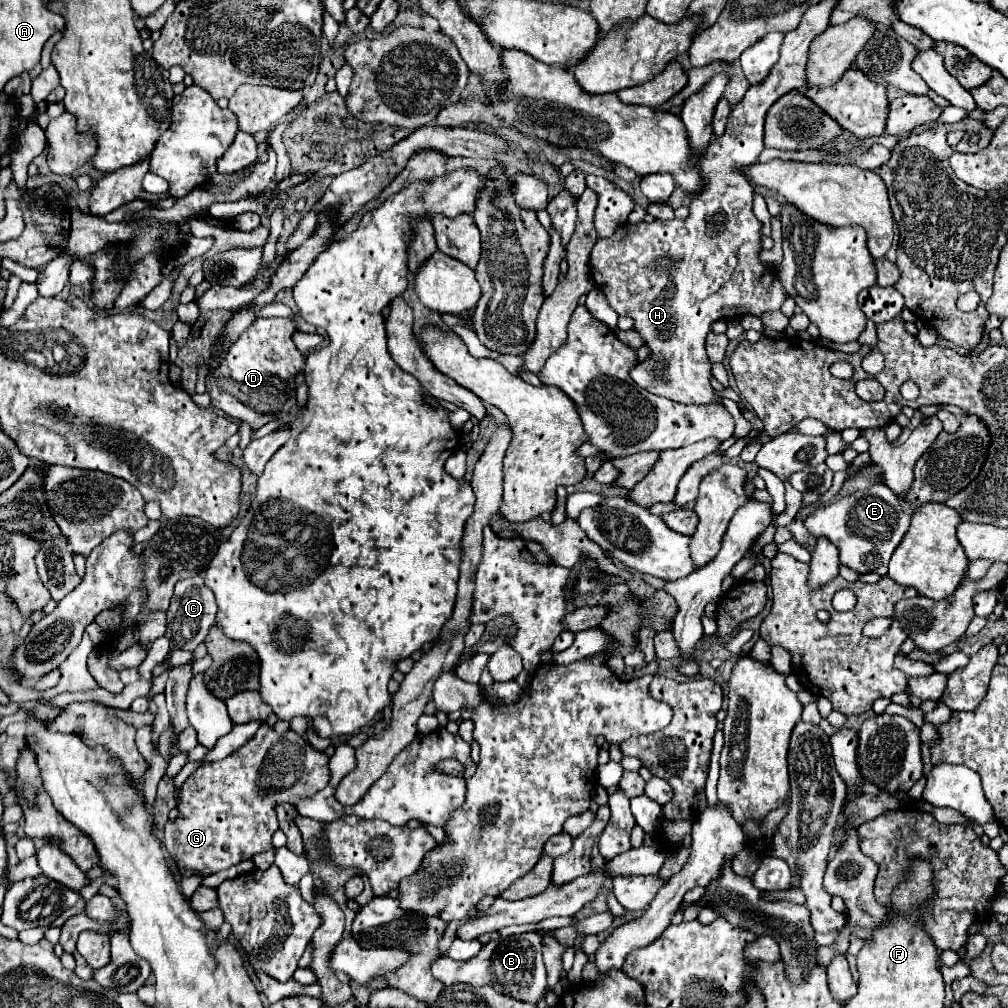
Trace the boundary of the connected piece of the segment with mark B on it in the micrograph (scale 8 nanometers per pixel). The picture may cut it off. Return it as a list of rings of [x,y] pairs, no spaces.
[[[526,932],[526,934],[520,934],[520,936],[510,936],[510,940],[506,938],[494,938],[490,940],[488,944],[482,946],[480,954],[470,958],[470,960],[452,960],[448,956],[444,958],[438,958],[434,964],[432,964],[432,974],[444,982],[446,986],[448,984],[468,984],[468,986],[492,986],[496,990],[500,990],[502,994],[512,994],[514,998],[524,998],[524,1002],[538,1002],[538,998],[546,992],[546,968],[542,964],[542,938],[536,934],[536,932]]]

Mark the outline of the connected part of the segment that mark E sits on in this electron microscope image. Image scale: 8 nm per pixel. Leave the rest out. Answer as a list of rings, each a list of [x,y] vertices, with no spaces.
[[[872,484],[866,490],[856,490],[838,502],[818,506],[804,526],[816,538],[828,538],[840,552],[840,562],[858,574],[876,572],[888,574],[888,560],[910,526],[910,508],[888,486]]]

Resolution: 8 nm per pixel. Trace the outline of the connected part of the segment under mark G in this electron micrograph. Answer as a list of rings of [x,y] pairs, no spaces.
[[[264,722],[250,742],[240,746],[224,760],[200,766],[196,772],[192,772],[186,778],[186,782],[178,790],[180,814],[174,820],[168,820],[164,832],[164,846],[168,848],[170,856],[176,860],[184,876],[192,876],[192,874],[208,876],[224,868],[230,868],[246,858],[252,858],[254,854],[272,848],[272,834],[278,830],[274,808],[280,802],[298,804],[304,796],[312,796],[318,790],[326,788],[328,780],[330,780],[328,756],[324,752],[316,750],[298,732],[288,730],[284,734],[278,734],[274,726],[268,726]]]

